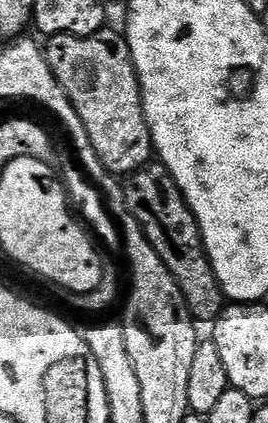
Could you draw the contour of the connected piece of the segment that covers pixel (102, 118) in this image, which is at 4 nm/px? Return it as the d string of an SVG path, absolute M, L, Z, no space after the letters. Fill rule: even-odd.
M103 29L91 35L51 35L45 40L44 50L56 81L76 109L92 141L92 149L96 149L111 175L125 177L147 166L155 150L126 36L110 30Z

